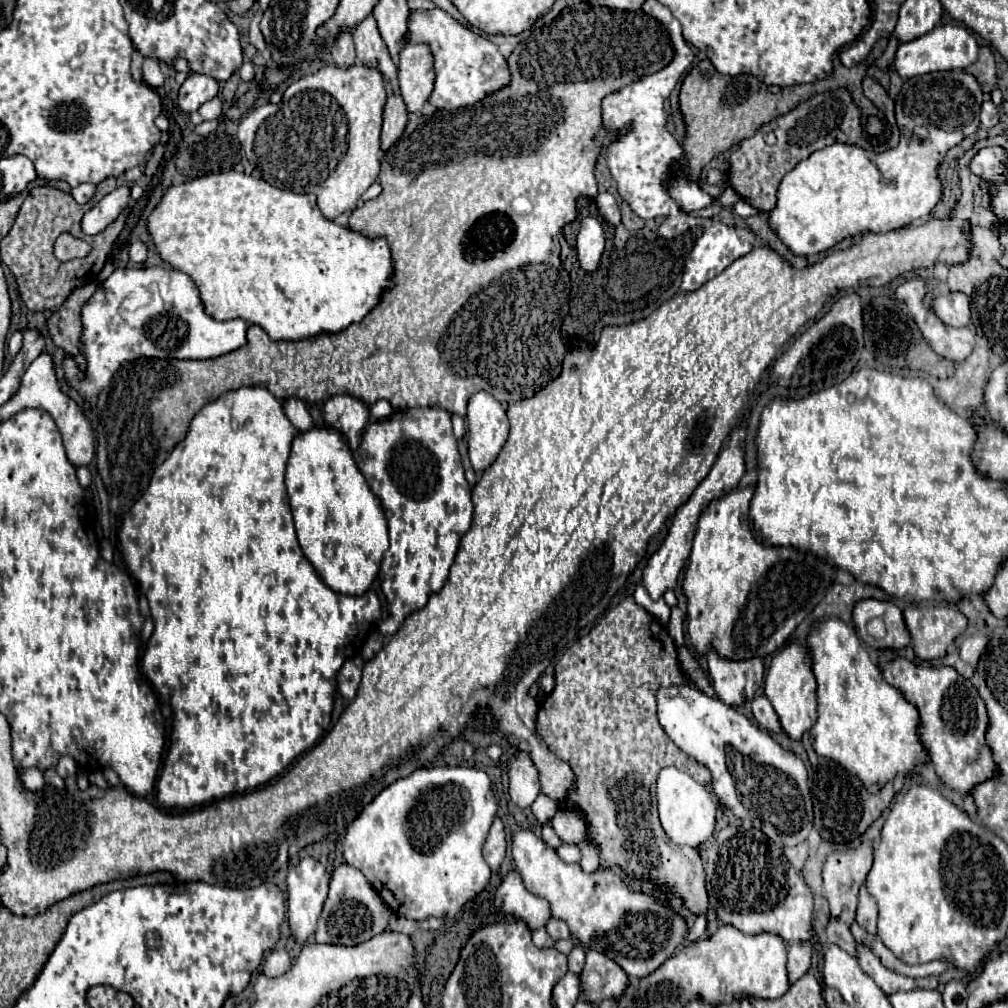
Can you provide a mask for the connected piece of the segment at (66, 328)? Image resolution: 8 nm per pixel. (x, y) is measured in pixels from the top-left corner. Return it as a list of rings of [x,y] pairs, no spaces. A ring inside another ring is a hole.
[[[90,282],[88,286],[82,286],[80,290],[74,290],[70,294],[70,298],[52,312],[50,320],[48,320],[48,328],[50,328],[50,336],[54,340],[56,346],[60,346],[62,350],[66,350],[68,354],[72,354],[72,358],[76,360],[78,368],[82,372],[86,372],[86,358],[82,354],[82,306],[92,298],[92,294],[96,292],[96,284]]]

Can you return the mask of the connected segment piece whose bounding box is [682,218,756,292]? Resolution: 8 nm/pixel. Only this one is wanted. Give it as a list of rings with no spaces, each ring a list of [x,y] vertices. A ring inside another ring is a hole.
[[[712,218],[712,220],[704,220],[702,229],[702,236],[696,238],[692,250],[688,252],[688,258],[684,260],[684,280],[682,280],[682,290],[684,292],[696,290],[704,282],[708,282],[714,276],[718,276],[734,260],[746,256],[756,244],[756,236],[752,234],[750,228],[732,228],[732,226],[726,226],[724,222]]]

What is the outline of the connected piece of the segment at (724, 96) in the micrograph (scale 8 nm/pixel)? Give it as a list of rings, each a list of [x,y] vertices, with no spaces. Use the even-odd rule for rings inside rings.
[[[834,56],[834,70],[830,76],[810,82],[810,84],[796,84],[796,86],[786,86],[782,88],[782,92],[772,94],[768,90],[768,86],[754,76],[724,76],[720,74],[712,62],[706,58],[702,60],[698,66],[694,66],[688,76],[682,82],[680,88],[680,110],[684,114],[684,122],[686,122],[686,138],[684,138],[684,162],[682,166],[682,174],[686,174],[690,180],[698,180],[700,170],[704,168],[704,164],[708,164],[714,156],[718,156],[720,152],[728,150],[732,144],[750,138],[764,122],[770,122],[772,118],[786,114],[788,110],[792,110],[792,106],[796,106],[796,102],[802,102],[804,98],[810,98],[812,94],[818,94],[820,90],[834,90],[836,86],[848,86],[848,90],[852,90],[852,96],[856,98],[856,102],[860,102],[864,114],[868,112],[876,112],[872,108],[872,102],[862,96],[862,78],[866,76],[868,68],[874,62],[860,62],[852,68],[846,68],[844,64],[838,62],[838,58]]]

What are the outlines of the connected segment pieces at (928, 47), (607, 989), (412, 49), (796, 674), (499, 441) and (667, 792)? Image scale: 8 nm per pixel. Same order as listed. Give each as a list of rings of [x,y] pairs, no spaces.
[[[946,24],[946,26],[936,26],[932,32],[916,38],[912,42],[900,44],[900,48],[896,52],[894,68],[902,78],[912,78],[912,76],[928,74],[928,72],[936,72],[936,70],[964,70],[970,64],[974,64],[976,58],[978,58],[978,42],[972,36],[972,32],[964,26]]]
[[[588,950],[582,970],[582,990],[588,1002],[600,1004],[604,998],[620,996],[628,986],[626,972],[598,950]]]
[[[406,42],[400,52],[398,80],[408,112],[420,110],[434,88],[434,58],[428,44]]]
[[[794,642],[774,656],[766,674],[764,694],[772,702],[784,734],[790,740],[802,740],[802,734],[808,732],[816,722],[816,680],[812,678],[812,670],[808,666],[808,652],[804,650],[802,642]]]
[[[476,392],[468,400],[468,454],[476,472],[484,472],[500,454],[508,440],[508,418],[502,404],[488,392]]]
[[[668,766],[660,772],[658,776],[658,812],[660,812],[660,822],[664,832],[670,836],[674,844],[686,844],[686,846],[698,846],[704,844],[716,824],[716,812],[718,812],[718,802],[710,794],[710,790],[704,784],[698,784],[690,774]]]

